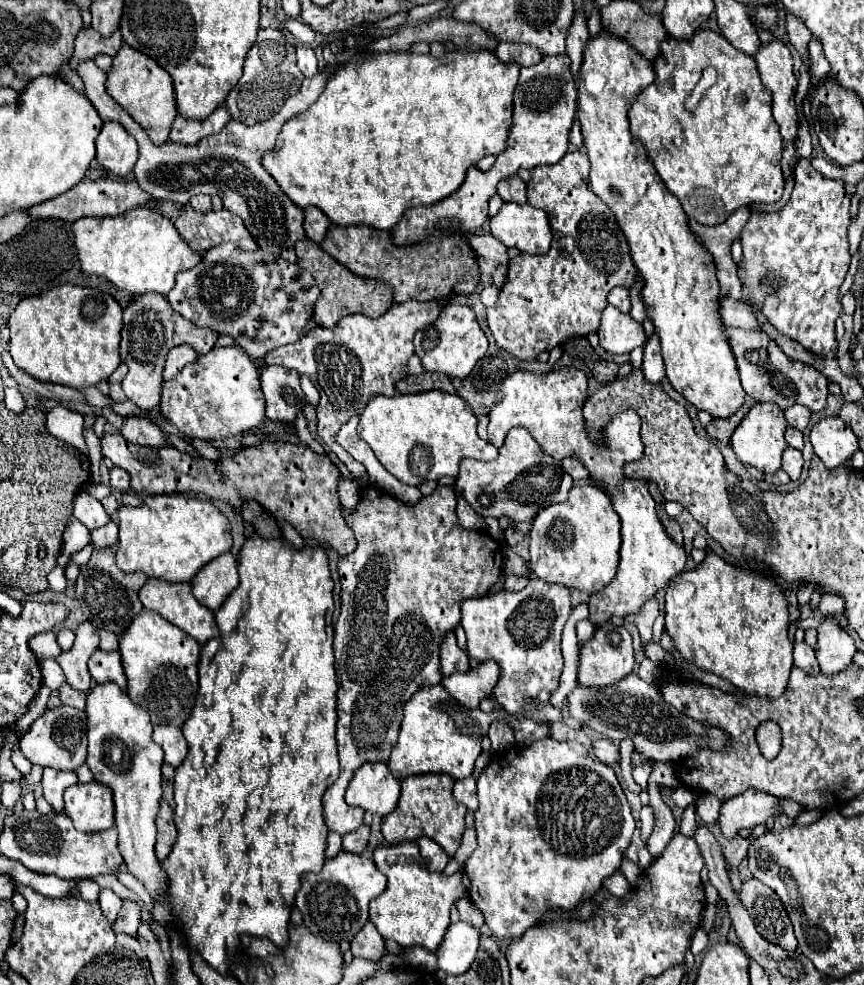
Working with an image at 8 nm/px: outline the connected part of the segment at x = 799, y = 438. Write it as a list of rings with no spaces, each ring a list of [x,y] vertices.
[[[787,427],[787,433],[785,433],[785,439],[787,439],[787,443],[791,445],[791,447],[795,447],[795,449],[803,449],[803,433],[799,431],[799,429],[793,429],[793,427]]]

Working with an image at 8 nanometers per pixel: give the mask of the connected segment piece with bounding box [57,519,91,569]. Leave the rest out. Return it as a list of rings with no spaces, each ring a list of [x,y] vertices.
[[[71,519],[71,525],[65,529],[65,535],[63,535],[63,543],[61,543],[61,551],[57,555],[57,567],[61,569],[67,569],[67,565],[71,563],[71,557],[73,553],[81,551],[85,545],[91,543],[91,533],[89,529],[79,523],[77,519]]]

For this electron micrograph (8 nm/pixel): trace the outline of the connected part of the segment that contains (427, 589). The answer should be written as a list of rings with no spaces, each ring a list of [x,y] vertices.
[[[363,485],[361,491],[359,491],[361,499],[359,499],[359,505],[355,509],[345,509],[343,507],[343,519],[347,521],[347,525],[353,529],[355,537],[357,537],[357,549],[347,555],[347,557],[341,557],[339,563],[337,563],[337,571],[339,571],[339,581],[341,581],[341,613],[339,613],[339,619],[335,623],[335,671],[337,671],[337,679],[339,679],[339,691],[337,691],[337,715],[339,715],[339,721],[337,721],[337,749],[339,749],[339,763],[341,763],[341,775],[339,779],[325,791],[323,795],[323,809],[325,809],[325,823],[329,827],[329,831],[333,833],[339,833],[341,837],[355,831],[357,827],[361,827],[363,823],[363,809],[357,809],[357,807],[351,807],[345,803],[345,789],[347,789],[347,783],[349,779],[353,777],[353,773],[363,765],[363,763],[369,763],[369,761],[383,761],[387,763],[389,761],[389,755],[391,755],[391,749],[393,745],[397,743],[397,735],[399,735],[399,729],[401,729],[401,707],[411,699],[411,695],[415,695],[421,687],[433,687],[433,685],[439,685],[441,679],[443,679],[443,673],[441,673],[441,665],[439,665],[439,653],[441,653],[441,639],[445,639],[445,633],[453,631],[459,621],[461,621],[461,603],[469,597],[481,597],[487,593],[487,589],[491,585],[497,583],[497,579],[501,577],[501,565],[503,565],[503,553],[501,553],[501,545],[489,537],[485,531],[471,531],[471,529],[465,529],[459,525],[457,521],[457,495],[455,495],[455,489],[453,487],[437,487],[431,495],[427,497],[421,497],[417,503],[409,505],[409,503],[403,503],[399,499],[393,499],[391,495],[385,495],[381,493],[381,489],[377,489],[375,485]]]

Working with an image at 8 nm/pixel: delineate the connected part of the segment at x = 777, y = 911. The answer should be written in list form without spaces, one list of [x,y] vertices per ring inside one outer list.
[[[749,879],[741,885],[739,899],[755,921],[757,931],[763,939],[785,947],[787,951],[797,949],[797,939],[793,935],[791,919],[777,897],[777,893],[763,885],[759,879]]]

